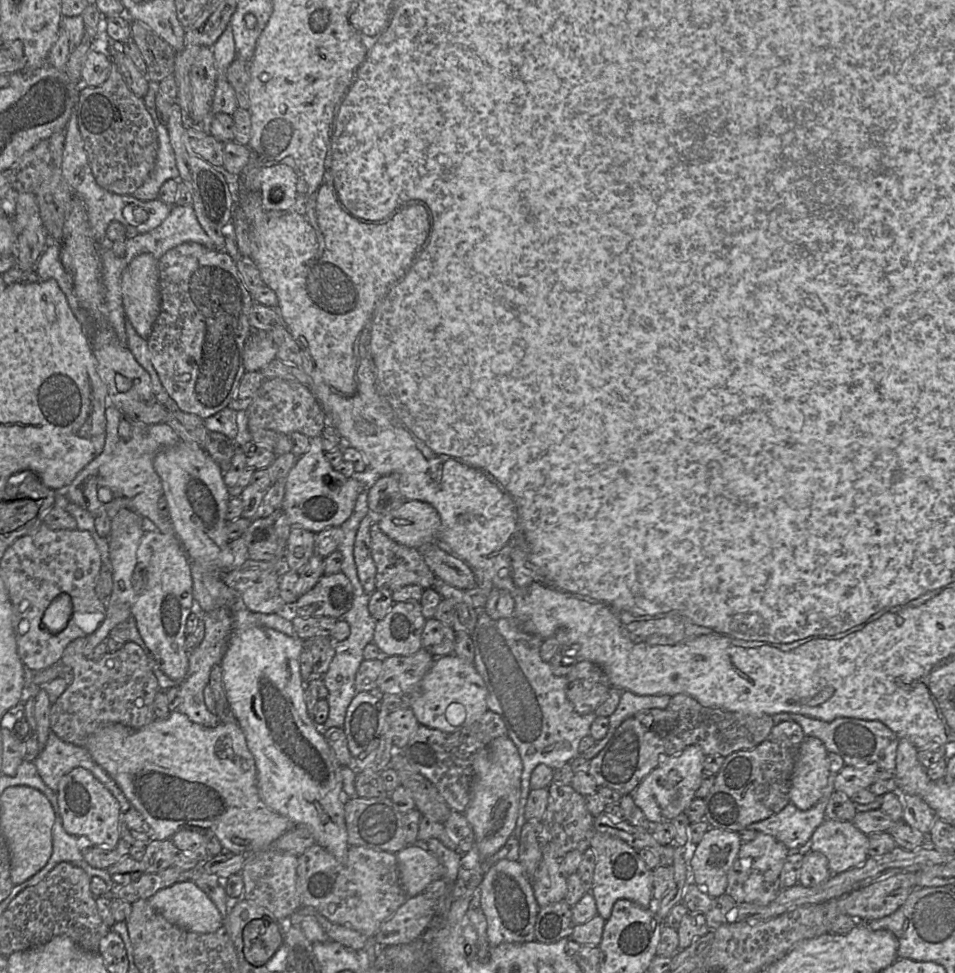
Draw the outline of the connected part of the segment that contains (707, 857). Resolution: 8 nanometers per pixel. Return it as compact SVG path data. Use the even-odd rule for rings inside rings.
M709 828L701 841L696 845L694 855L690 861L693 883L712 897L724 894L729 870L737 858L742 843L739 832Z

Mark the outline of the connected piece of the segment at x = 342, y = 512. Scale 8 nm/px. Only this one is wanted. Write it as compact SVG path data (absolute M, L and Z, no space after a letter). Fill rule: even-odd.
M322 436L310 438L310 448L297 459L286 477L282 511L291 526L299 526L317 534L328 527L340 527L353 512L359 494L368 484L368 470L346 478L326 459Z

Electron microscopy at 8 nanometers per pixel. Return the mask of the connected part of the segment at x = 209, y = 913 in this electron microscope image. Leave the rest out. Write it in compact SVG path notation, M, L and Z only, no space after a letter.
M194 881L178 882L147 899L168 921L196 933L213 933L224 922L212 900Z

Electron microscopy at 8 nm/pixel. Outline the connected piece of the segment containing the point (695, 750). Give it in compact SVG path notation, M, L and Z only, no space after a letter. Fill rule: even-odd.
M698 745L688 746L676 755L666 756L632 792L634 803L652 824L673 820L689 807L701 784L705 757Z

